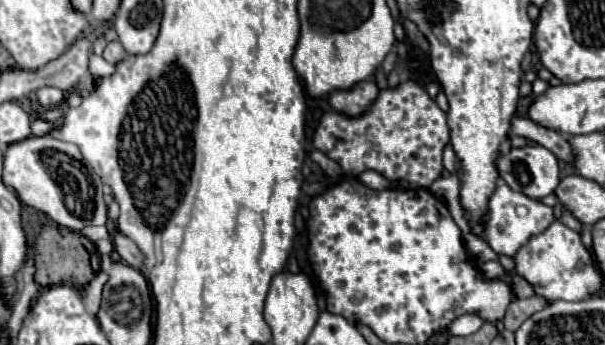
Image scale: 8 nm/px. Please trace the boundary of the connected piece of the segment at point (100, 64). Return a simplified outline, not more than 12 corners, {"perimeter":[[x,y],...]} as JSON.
{"perimeter":[[90,56],[90,72],[94,76],[110,76],[116,66],[102,56]]}

